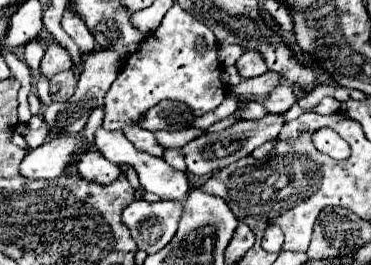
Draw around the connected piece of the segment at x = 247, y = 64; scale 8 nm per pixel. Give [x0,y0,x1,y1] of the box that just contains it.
[235,51,267,79]

